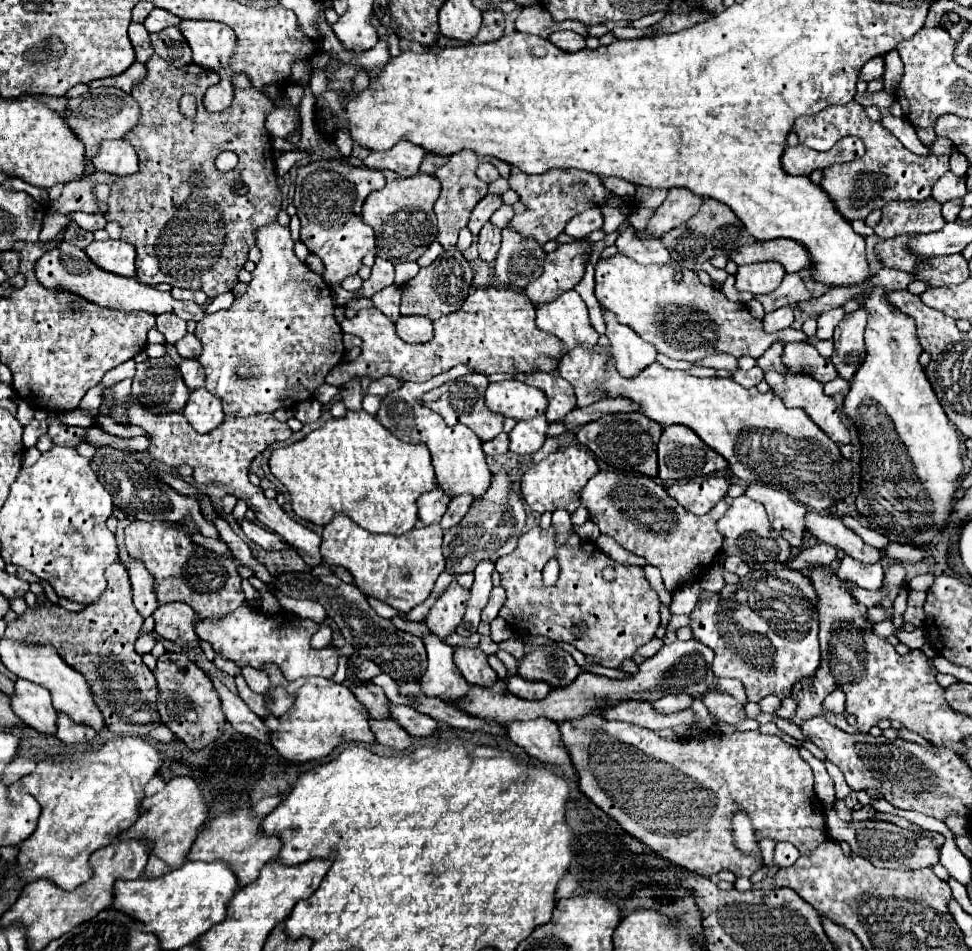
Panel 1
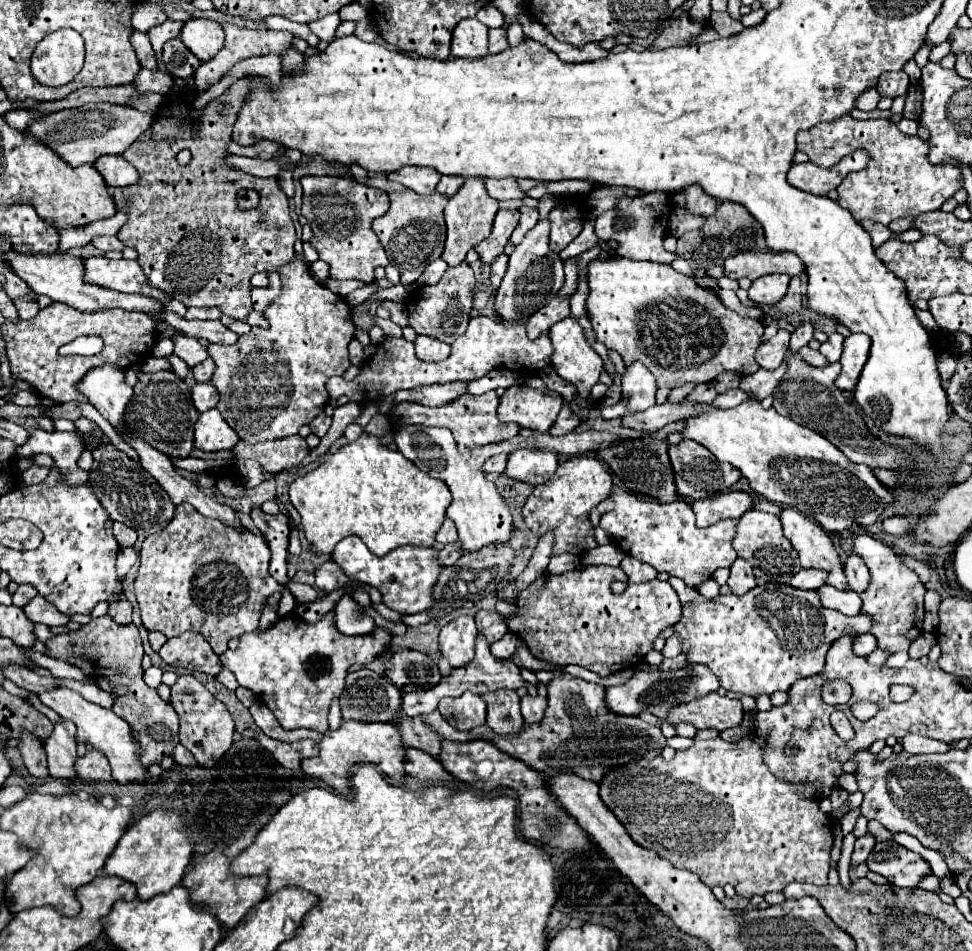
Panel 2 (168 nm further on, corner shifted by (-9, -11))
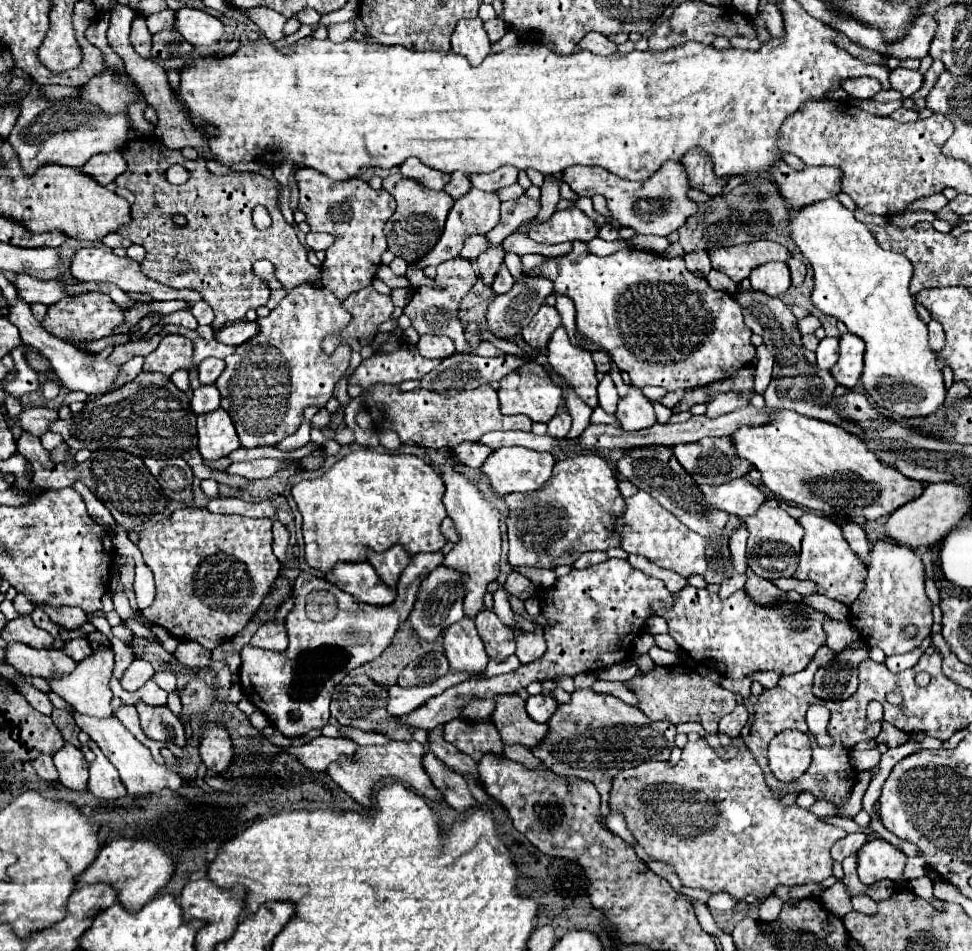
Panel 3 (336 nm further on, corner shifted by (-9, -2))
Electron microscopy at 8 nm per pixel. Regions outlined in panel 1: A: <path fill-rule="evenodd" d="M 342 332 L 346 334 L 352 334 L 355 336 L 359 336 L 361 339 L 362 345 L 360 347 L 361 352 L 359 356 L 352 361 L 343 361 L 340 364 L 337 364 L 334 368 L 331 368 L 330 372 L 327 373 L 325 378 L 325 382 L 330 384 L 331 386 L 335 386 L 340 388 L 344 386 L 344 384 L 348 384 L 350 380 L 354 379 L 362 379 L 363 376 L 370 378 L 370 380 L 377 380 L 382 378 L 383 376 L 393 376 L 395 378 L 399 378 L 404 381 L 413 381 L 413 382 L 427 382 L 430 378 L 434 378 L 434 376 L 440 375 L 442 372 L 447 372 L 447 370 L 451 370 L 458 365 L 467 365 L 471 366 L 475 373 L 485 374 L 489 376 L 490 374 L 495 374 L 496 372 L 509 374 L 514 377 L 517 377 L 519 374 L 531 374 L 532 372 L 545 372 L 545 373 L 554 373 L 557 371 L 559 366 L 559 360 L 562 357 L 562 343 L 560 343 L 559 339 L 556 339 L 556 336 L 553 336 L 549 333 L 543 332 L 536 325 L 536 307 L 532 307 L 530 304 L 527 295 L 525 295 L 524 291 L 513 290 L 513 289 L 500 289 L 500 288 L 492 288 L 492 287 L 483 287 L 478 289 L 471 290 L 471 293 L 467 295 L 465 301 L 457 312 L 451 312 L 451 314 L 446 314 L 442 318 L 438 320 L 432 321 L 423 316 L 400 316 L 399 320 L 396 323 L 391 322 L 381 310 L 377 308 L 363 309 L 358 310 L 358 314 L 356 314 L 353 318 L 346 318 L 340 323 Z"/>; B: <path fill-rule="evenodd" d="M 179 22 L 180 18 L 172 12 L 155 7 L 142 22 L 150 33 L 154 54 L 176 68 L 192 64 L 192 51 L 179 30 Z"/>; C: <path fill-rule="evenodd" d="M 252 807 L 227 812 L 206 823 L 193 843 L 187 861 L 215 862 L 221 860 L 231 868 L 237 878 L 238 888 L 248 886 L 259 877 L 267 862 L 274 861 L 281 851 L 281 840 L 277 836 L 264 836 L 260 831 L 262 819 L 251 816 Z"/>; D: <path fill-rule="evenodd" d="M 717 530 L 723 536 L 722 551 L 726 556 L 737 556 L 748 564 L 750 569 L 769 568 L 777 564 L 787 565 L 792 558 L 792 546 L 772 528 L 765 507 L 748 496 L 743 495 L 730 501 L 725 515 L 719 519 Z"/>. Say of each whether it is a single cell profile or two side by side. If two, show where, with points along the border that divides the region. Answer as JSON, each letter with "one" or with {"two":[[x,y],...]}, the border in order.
{"A":{"two":[[432,321],[432,337],[424,343],[409,343],[403,340],[395,332],[396,323]]},"B":{"two":[[177,26],[171,25],[150,33]]},"C":"one","D":"one"}

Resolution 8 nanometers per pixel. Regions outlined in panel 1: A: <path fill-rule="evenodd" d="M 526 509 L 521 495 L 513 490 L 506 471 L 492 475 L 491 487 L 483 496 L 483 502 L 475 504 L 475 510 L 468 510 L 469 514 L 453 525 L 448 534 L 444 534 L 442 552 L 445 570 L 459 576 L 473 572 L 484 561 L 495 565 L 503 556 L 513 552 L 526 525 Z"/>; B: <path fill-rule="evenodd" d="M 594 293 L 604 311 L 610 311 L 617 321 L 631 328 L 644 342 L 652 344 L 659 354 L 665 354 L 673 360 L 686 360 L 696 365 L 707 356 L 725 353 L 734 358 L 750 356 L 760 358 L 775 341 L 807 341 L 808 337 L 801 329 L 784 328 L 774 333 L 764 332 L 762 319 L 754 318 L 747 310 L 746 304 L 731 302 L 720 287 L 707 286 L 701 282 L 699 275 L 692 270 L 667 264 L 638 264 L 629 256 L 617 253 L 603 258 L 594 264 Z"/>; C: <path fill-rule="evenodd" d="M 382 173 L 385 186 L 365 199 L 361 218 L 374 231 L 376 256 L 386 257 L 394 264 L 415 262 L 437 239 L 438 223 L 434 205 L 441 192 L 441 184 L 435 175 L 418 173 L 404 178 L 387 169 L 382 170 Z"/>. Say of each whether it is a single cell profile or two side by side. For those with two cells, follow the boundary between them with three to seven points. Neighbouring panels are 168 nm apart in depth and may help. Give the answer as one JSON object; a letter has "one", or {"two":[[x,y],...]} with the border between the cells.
{"A":"one","B":"one","C":"one"}

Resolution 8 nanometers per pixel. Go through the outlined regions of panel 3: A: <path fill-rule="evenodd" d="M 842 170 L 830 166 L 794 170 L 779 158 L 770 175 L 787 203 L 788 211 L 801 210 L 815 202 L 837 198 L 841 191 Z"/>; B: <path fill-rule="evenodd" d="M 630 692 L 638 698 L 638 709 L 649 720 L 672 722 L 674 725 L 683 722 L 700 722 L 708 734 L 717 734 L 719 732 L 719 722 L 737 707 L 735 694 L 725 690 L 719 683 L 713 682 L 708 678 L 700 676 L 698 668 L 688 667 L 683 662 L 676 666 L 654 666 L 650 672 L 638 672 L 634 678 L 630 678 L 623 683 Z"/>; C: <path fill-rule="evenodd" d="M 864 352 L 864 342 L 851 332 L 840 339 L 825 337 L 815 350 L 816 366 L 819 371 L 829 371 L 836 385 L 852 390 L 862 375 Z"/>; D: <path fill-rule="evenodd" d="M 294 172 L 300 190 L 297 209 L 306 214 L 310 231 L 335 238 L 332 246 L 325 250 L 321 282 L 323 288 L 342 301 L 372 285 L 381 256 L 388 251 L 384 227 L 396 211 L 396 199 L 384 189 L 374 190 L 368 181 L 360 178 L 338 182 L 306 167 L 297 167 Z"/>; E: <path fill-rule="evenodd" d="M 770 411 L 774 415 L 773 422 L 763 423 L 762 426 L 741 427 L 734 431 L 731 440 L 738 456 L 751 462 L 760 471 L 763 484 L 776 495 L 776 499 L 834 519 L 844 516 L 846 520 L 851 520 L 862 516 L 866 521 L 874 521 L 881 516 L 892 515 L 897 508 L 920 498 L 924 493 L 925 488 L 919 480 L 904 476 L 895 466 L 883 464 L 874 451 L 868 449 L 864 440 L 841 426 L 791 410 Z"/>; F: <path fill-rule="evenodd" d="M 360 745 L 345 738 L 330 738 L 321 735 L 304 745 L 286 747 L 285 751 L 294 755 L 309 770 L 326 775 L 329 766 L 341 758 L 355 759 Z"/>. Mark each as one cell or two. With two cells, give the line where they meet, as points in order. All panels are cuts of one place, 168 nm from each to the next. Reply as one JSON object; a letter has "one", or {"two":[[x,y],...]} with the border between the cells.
{"A":"one","B":"one","C":{"two":[[839,339],[838,359],[829,371]]},"D":"one","E":"one","F":"one"}

